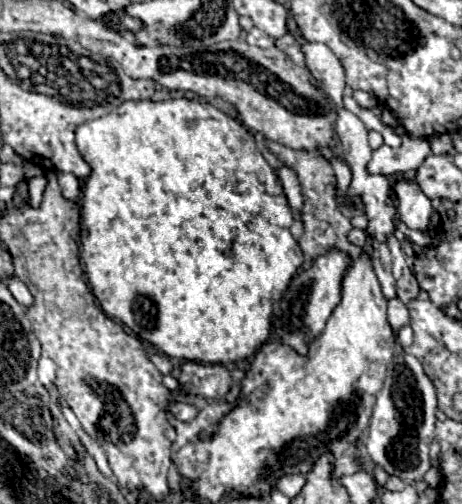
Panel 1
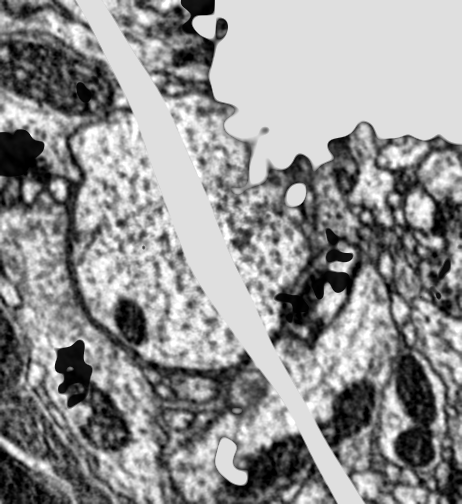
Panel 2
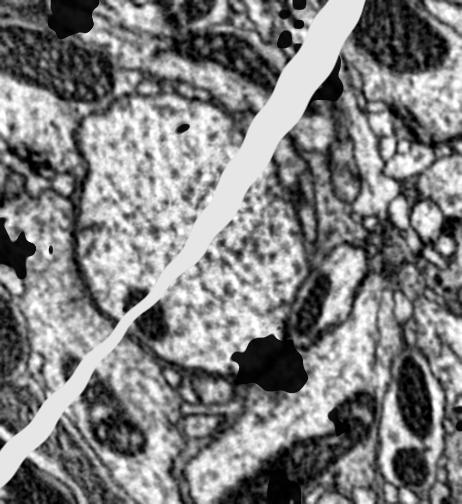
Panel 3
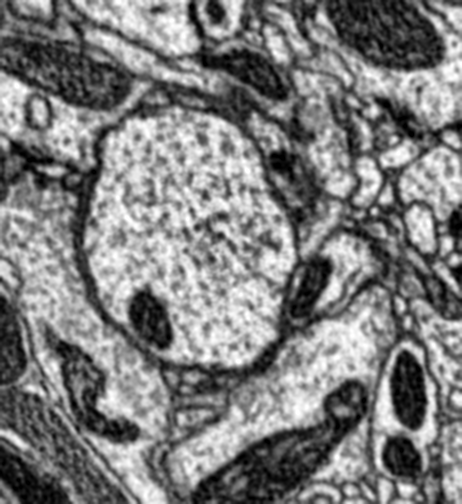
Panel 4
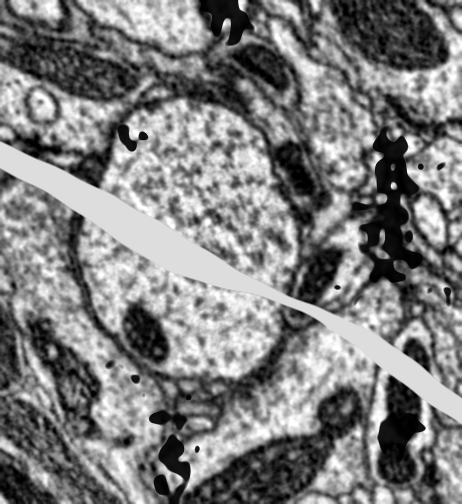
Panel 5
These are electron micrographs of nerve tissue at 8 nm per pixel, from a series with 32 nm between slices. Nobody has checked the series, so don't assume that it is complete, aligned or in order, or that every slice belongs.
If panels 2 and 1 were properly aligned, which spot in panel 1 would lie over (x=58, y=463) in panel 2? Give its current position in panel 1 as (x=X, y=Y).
(x=66, y=458)

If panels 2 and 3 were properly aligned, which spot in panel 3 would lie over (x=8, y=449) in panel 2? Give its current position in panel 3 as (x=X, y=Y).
(x=3, y=436)

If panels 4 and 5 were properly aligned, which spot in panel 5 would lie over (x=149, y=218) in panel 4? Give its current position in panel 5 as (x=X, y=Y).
(x=159, y=202)

